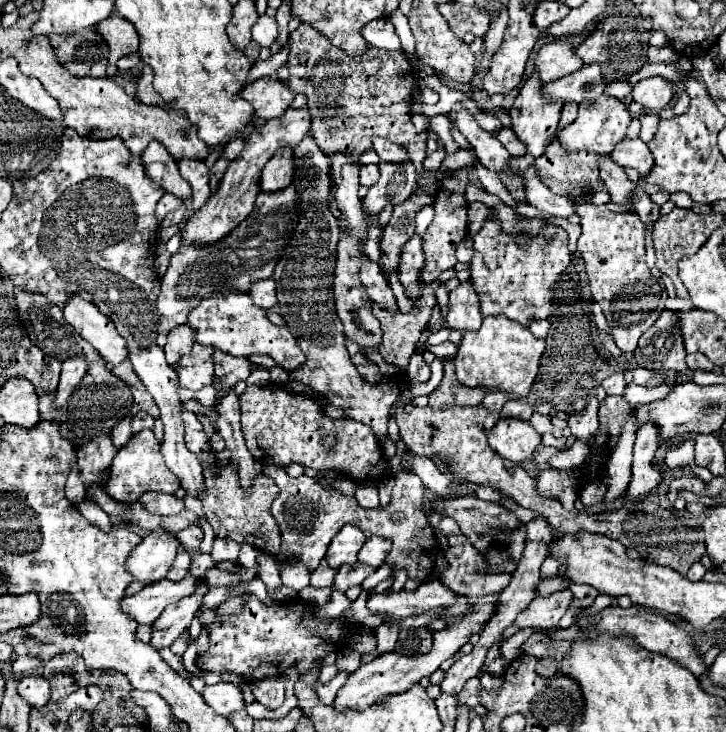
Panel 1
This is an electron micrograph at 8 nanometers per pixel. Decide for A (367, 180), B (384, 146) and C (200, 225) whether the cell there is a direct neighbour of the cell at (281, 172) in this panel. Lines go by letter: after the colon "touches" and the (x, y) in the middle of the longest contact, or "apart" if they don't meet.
A: apart
B: apart
C: touches (267, 162)

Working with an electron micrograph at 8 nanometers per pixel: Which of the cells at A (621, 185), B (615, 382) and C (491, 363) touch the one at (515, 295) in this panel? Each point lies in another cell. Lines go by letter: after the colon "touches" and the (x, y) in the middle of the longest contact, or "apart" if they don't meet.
A: apart
B: apart
C: touches (507, 318)

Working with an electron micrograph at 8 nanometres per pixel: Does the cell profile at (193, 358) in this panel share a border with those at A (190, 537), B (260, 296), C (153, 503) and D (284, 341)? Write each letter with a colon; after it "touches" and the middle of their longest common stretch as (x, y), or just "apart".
A: apart
B: apart
C: apart
D: touches (205, 344)

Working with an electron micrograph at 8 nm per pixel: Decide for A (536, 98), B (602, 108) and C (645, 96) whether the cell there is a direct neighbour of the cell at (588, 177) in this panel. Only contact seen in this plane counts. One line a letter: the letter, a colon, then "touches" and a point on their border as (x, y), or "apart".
A: touches (545, 147)
B: touches (576, 150)
C: apart

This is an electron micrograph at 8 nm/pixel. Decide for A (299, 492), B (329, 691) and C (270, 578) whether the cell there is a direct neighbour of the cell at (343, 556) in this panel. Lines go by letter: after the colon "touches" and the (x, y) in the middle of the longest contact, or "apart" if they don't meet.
A: touches (336, 535)
B: apart
C: apart

